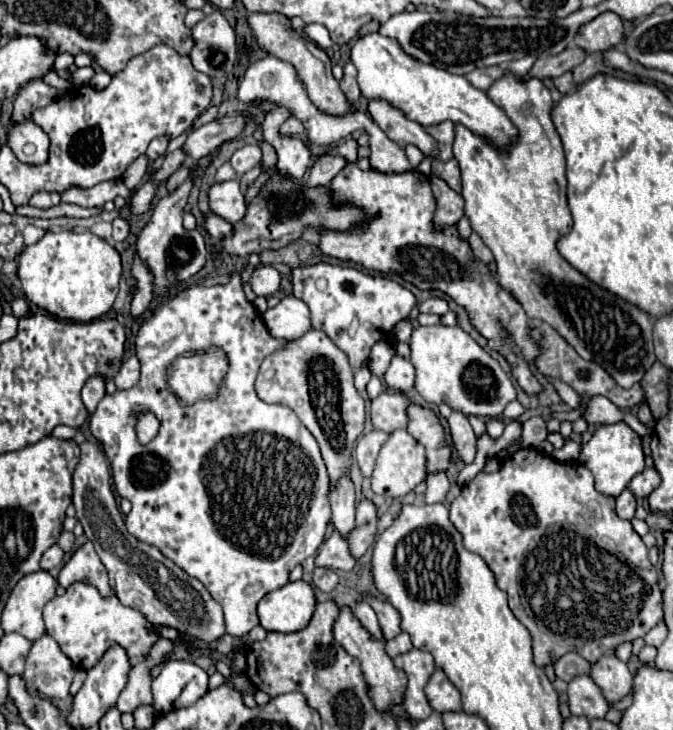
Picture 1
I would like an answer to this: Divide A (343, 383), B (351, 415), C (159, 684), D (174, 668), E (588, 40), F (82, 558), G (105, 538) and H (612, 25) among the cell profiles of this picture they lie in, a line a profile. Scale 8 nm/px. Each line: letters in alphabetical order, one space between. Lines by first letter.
A B
C D
E H
F
G

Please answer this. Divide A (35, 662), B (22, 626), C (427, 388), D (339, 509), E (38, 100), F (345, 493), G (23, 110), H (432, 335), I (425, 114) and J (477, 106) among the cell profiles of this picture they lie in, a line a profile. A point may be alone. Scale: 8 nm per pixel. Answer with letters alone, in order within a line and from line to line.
A
B
C H
D F
E G
I J

